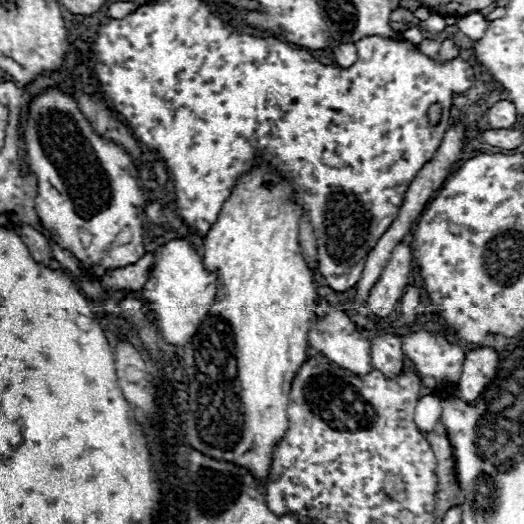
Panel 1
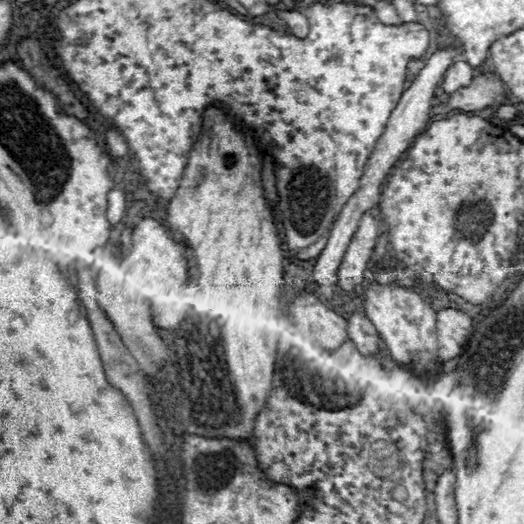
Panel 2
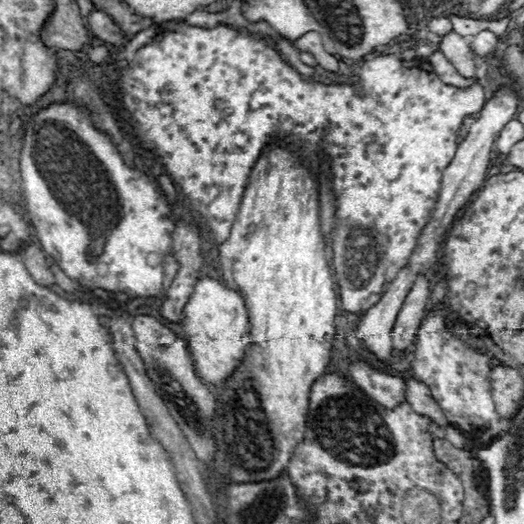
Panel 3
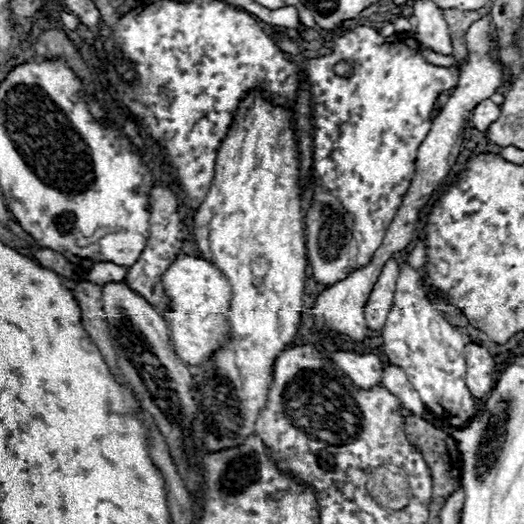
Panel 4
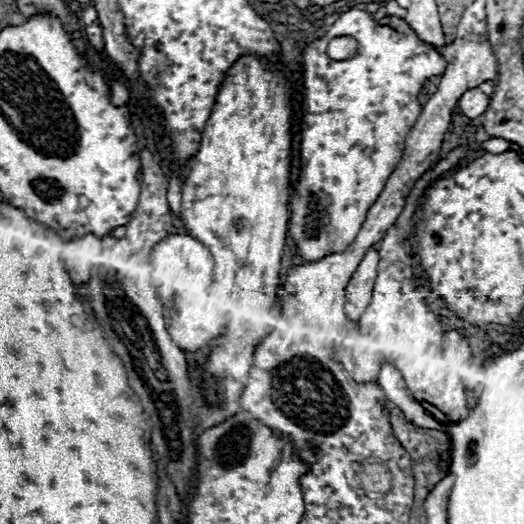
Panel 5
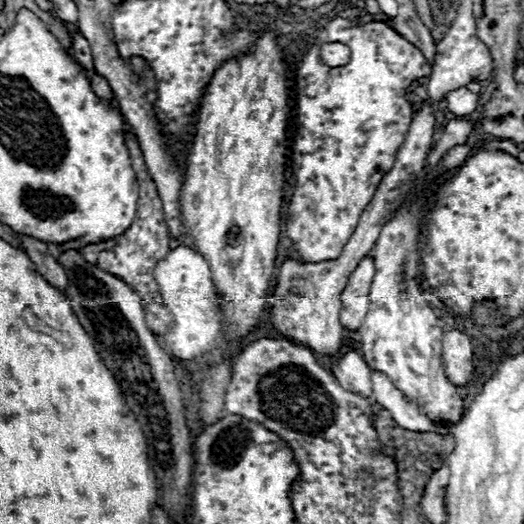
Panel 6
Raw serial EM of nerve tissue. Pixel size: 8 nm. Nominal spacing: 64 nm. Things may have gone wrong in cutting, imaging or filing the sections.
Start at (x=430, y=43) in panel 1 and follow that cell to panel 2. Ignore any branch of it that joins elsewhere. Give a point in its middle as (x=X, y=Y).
(x=386, y=12)

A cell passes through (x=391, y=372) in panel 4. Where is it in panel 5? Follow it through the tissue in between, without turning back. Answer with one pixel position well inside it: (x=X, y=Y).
(x=392, y=381)

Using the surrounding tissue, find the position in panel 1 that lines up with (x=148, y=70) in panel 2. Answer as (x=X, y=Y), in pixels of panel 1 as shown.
(x=190, y=91)

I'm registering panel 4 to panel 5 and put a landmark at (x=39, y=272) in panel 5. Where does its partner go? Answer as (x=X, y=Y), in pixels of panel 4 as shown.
(x=44, y=299)

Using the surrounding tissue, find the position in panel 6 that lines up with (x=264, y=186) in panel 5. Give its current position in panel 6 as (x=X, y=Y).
(x=258, y=195)

